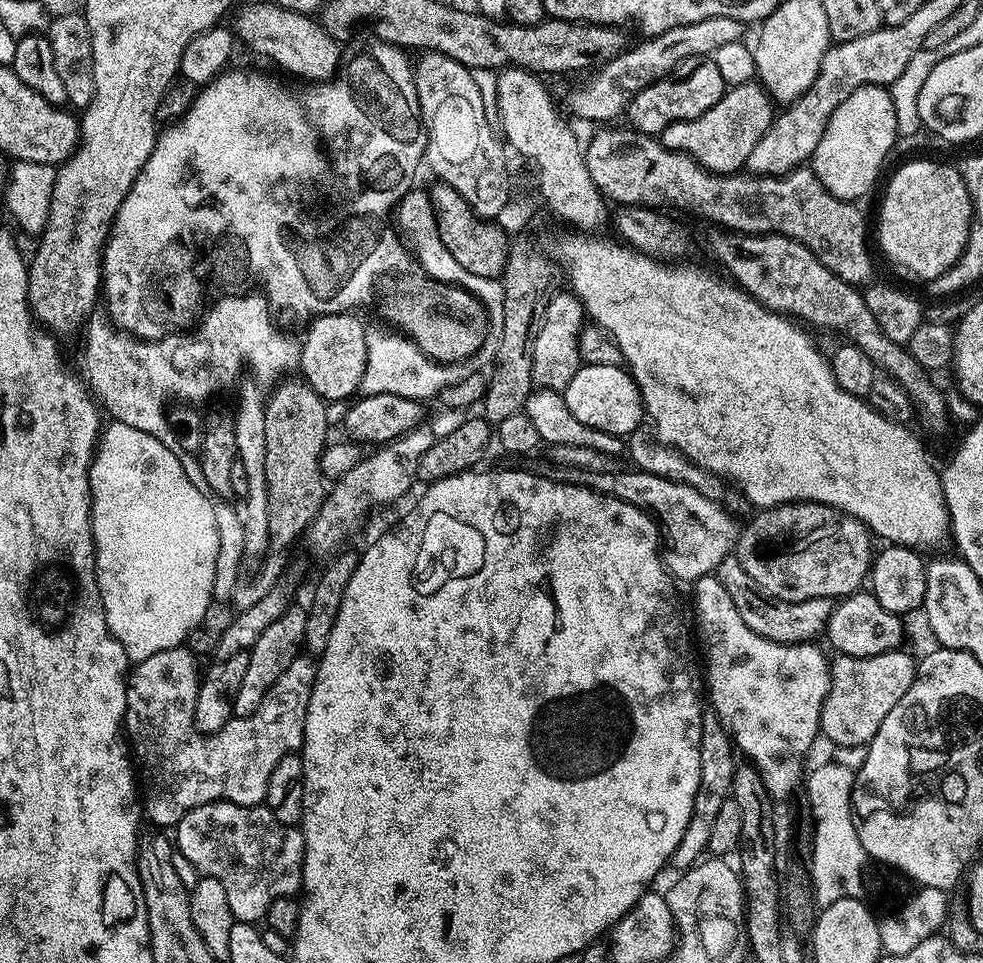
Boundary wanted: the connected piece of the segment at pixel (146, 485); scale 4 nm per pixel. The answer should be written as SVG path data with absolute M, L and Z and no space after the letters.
M112 420L103 425L100 442L96 446L88 477L92 495L92 537L96 547L96 577L106 622L110 626L110 634L114 634L114 638L118 638L118 642L122 642L128 659L132 662L145 660L150 658L150 654L158 654L162 650L181 647L194 630L194 626L198 626L198 622L202 622L202 614L206 614L206 606L210 606L214 602L212 587L214 586L219 540L218 527L214 520L213 501L210 499L209 493L190 482L179 455L170 451L158 438L146 434L143 430L134 430L133 427L126 426L125 423L118 420Z

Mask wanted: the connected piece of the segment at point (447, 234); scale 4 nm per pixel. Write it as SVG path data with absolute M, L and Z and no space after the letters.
M443 182L433 185L430 193L433 204L432 216L434 221L436 220L434 232L443 242L447 255L474 275L486 279L503 277L510 249L508 233L491 219L477 216L476 211L466 202L466 198L462 198L462 194L454 190L454 186Z

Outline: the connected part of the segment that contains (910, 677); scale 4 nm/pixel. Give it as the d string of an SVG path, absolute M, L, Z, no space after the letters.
M905 650L878 654L874 657L837 655L831 661L832 681L822 706L820 730L823 739L842 747L867 745L878 734L878 726L898 706L902 694L910 690L916 677L917 661Z

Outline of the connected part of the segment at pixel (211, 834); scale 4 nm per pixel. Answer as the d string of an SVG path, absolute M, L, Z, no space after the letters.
M219 800L216 804L198 806L190 810L174 825L174 844L179 855L197 868L200 876L218 878L230 901L233 921L256 924L268 915L270 906L278 898L295 897L304 883L304 834L295 824L283 824L267 806L247 808Z

